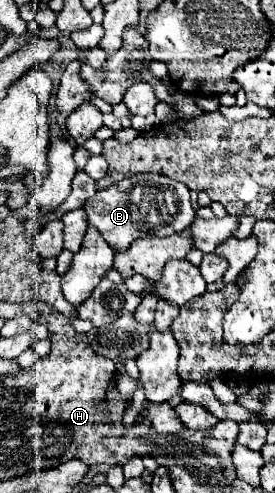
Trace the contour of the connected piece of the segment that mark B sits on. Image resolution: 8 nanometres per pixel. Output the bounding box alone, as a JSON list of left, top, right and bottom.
[85,174,195,250]

